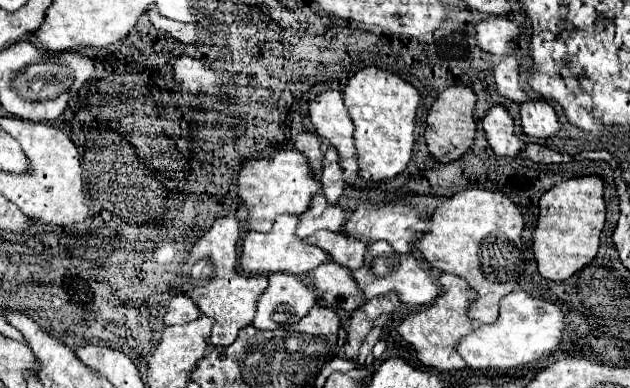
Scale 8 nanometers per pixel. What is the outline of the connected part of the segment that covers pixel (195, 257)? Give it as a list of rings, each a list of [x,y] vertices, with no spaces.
[[[227,215],[215,221],[215,225],[195,241],[187,263],[181,269],[181,291],[187,293],[199,305],[203,315],[209,315],[217,321],[213,327],[211,345],[229,345],[235,341],[237,333],[251,325],[257,309],[259,297],[269,287],[269,279],[265,275],[243,275],[239,271],[239,253],[237,243],[241,239],[241,219],[237,215]]]

